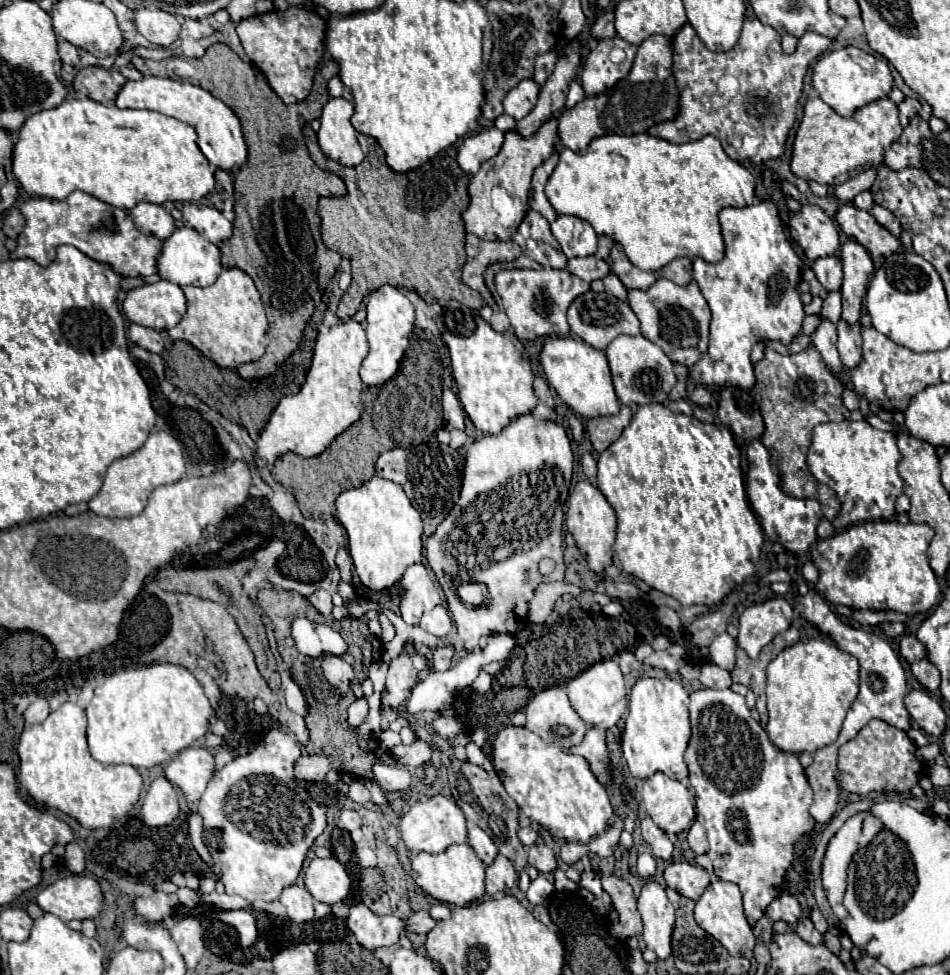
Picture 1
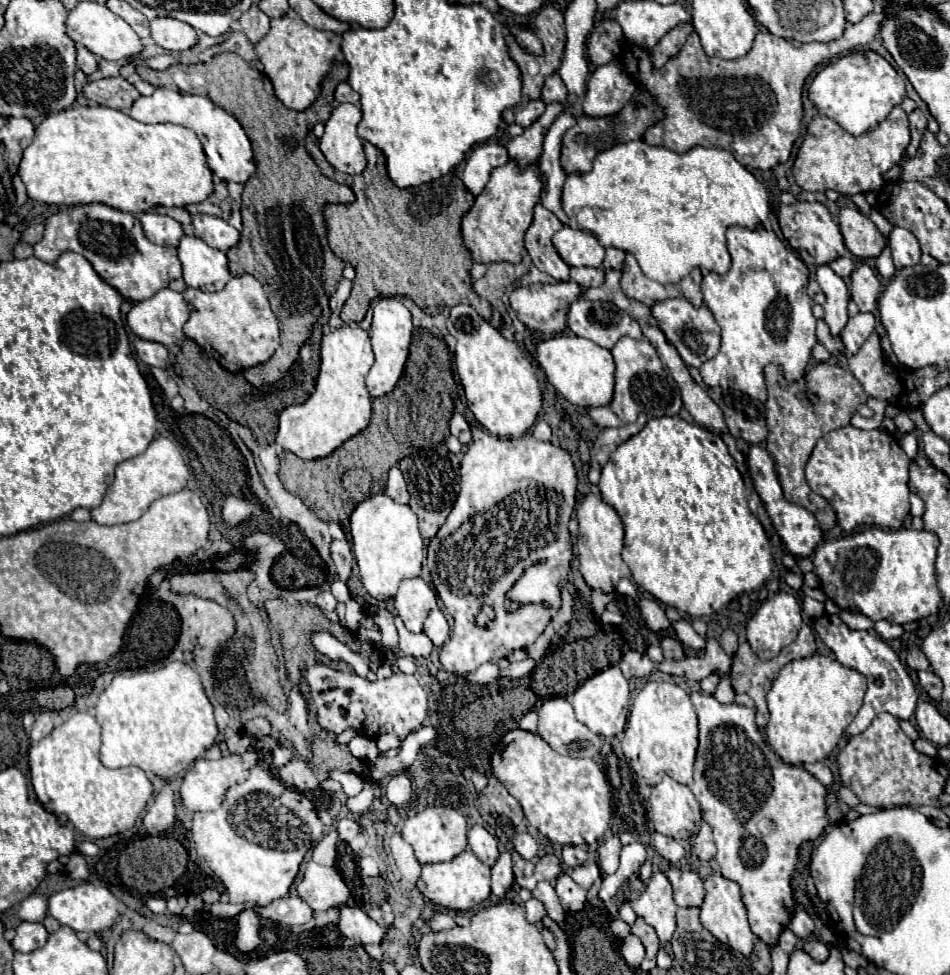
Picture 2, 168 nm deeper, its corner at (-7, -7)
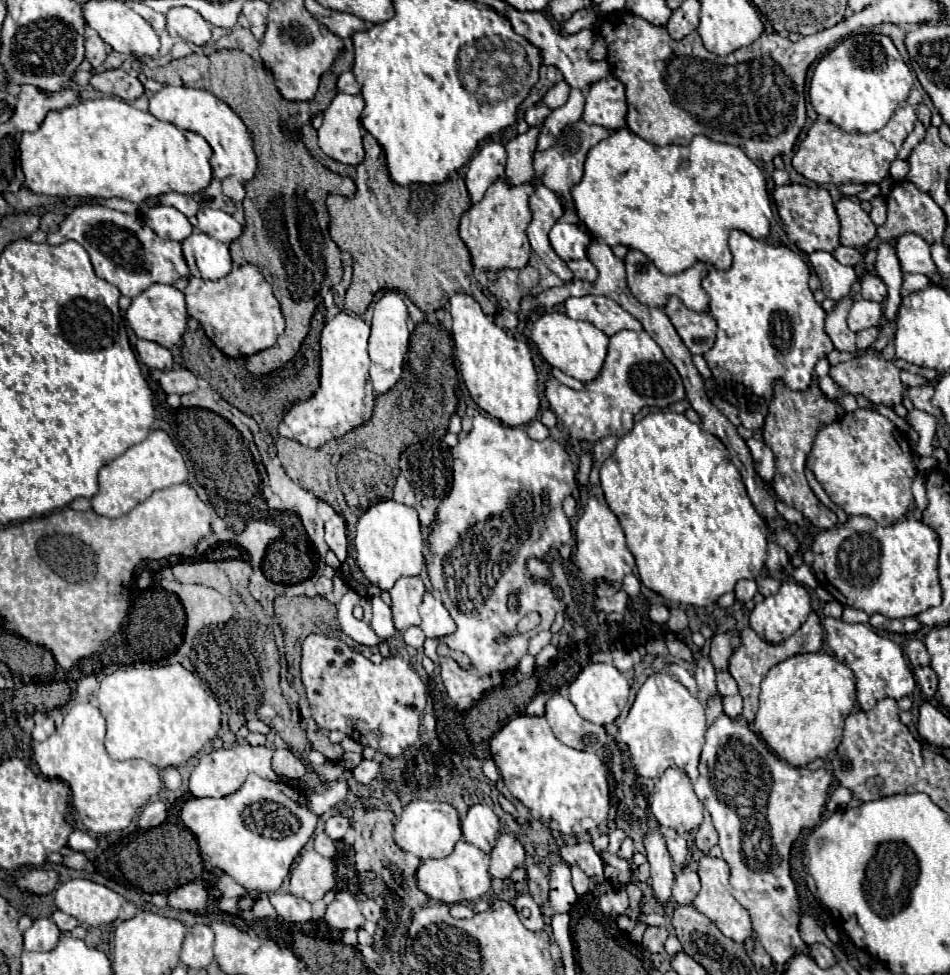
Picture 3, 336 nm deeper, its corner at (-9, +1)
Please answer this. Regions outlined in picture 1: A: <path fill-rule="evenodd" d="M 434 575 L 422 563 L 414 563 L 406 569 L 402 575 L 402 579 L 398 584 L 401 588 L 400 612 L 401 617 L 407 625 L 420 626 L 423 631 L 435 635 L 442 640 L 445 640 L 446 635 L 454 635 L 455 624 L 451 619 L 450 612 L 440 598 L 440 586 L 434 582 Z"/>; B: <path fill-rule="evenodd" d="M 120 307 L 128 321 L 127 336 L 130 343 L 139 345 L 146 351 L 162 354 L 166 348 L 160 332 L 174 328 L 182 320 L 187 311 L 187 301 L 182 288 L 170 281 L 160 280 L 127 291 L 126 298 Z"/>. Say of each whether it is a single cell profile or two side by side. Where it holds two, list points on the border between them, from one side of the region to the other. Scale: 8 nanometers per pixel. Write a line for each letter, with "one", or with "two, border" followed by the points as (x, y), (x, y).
A: two, border (441, 603), (425, 612), (418, 621), (419, 625)
B: two, border (128, 323), (135, 322), (143, 326), (155, 328), (159, 332)

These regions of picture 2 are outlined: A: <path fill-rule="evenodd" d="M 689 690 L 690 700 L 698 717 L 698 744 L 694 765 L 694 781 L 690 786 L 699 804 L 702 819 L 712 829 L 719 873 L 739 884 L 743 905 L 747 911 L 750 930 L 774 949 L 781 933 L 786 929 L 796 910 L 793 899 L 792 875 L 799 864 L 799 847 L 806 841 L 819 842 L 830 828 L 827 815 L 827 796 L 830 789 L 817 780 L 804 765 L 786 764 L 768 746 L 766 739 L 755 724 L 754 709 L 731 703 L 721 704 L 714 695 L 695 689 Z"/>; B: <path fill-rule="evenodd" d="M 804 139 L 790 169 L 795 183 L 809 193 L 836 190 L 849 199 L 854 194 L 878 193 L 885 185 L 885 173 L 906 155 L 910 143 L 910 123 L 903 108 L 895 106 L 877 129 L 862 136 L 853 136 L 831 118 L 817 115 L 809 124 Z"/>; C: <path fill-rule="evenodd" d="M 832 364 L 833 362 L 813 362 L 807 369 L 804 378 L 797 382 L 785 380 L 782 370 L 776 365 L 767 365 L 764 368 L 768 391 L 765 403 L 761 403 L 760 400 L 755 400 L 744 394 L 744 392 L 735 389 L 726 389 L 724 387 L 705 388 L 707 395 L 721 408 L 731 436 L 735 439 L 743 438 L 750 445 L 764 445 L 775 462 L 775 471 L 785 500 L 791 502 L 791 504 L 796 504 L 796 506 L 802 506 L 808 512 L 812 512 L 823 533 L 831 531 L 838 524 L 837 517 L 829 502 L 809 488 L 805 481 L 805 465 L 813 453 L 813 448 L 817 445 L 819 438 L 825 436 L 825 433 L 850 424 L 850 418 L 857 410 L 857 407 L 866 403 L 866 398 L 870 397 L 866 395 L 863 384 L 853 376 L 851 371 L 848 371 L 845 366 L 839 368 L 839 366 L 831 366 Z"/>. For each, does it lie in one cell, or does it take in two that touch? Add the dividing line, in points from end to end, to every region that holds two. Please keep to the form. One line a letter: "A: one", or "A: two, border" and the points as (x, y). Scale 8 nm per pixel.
A: one
B: one
C: two, border (764, 403), (767, 435), (763, 444)

